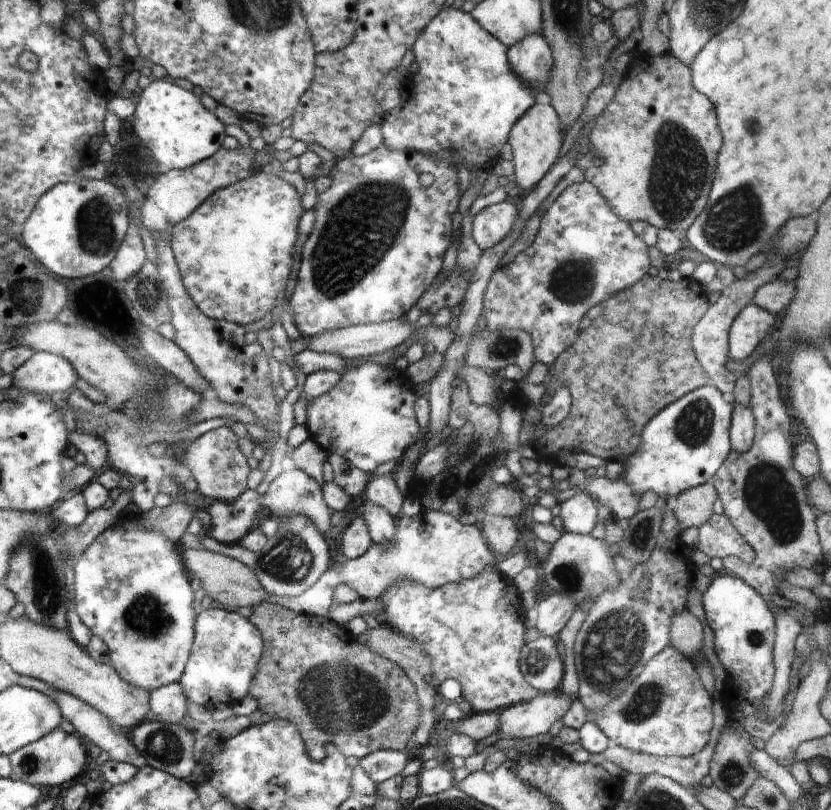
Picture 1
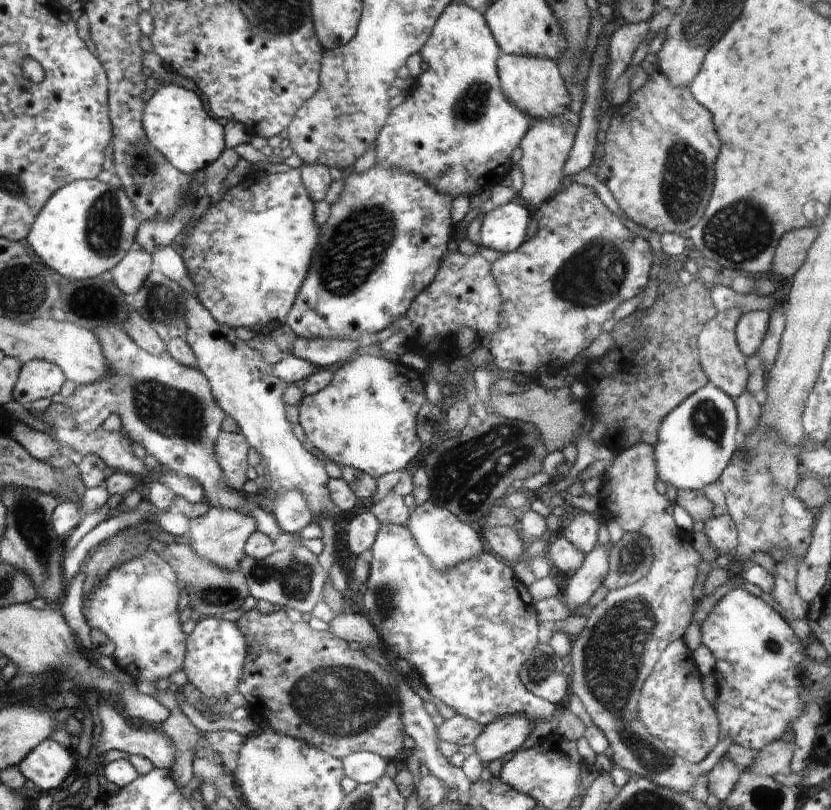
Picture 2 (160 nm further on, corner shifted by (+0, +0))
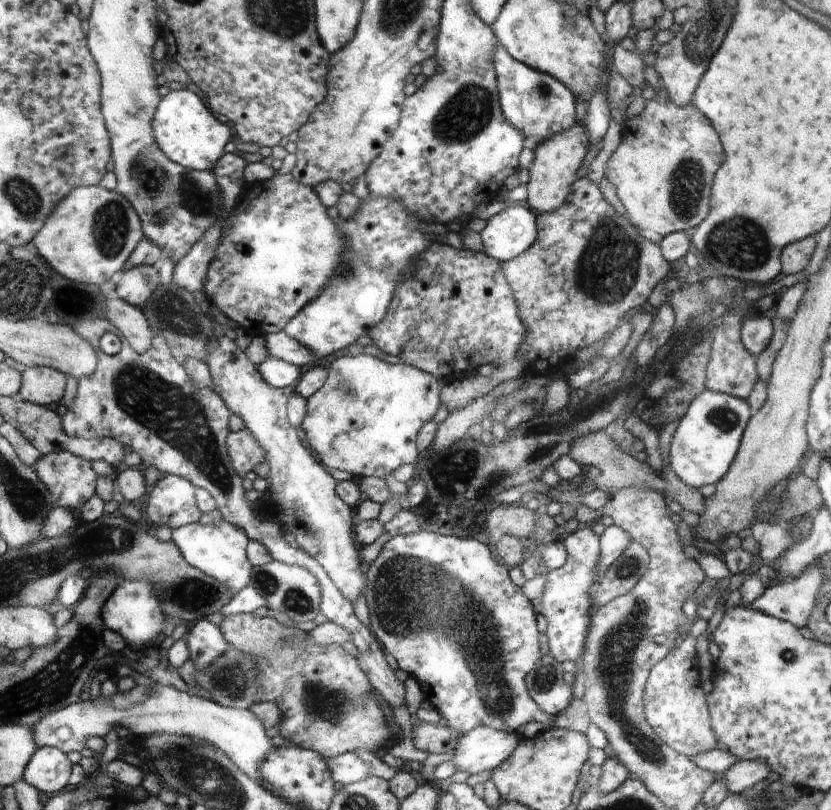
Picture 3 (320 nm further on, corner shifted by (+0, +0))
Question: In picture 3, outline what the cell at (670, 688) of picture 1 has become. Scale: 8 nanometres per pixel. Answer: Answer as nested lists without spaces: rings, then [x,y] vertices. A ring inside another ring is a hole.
[[[697,618],[691,620],[691,625],[686,640],[672,648],[672,651],[651,669],[643,697],[646,721],[654,728],[657,737],[688,759],[716,748],[708,702],[701,688],[701,667],[696,651],[696,641],[706,630],[708,621]]]

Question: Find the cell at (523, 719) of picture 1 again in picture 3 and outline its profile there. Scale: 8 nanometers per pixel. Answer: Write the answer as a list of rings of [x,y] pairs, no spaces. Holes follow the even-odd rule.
[[[488,726],[474,728],[460,736],[451,762],[456,762],[458,771],[464,770],[470,775],[494,771],[512,756],[521,737],[520,732],[505,732]]]

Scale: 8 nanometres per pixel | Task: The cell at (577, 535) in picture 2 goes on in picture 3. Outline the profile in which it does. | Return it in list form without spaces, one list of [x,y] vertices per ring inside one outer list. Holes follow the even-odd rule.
[[[591,527],[566,534],[562,542],[568,556],[561,568],[547,572],[546,590],[540,598],[541,615],[548,624],[545,634],[550,646],[549,654],[560,663],[570,660],[570,662],[580,664],[580,659],[584,655],[584,646],[588,640],[592,616],[597,609],[594,608],[594,602],[592,602],[592,592],[599,582],[596,566],[600,560],[600,542],[599,536]]]

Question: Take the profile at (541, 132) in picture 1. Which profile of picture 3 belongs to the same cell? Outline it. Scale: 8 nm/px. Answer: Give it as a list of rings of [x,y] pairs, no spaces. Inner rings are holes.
[[[576,122],[572,128],[552,134],[548,140],[536,146],[533,165],[530,167],[530,180],[528,181],[528,204],[535,213],[554,212],[564,204],[570,192],[570,186],[577,180],[576,173],[582,166],[589,151],[590,138],[583,122]]]

